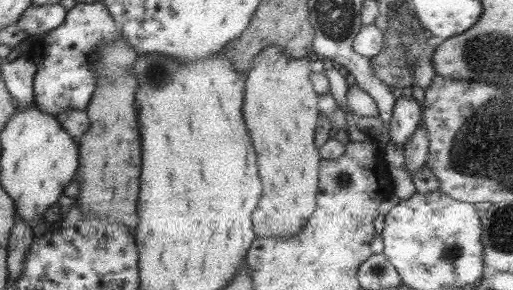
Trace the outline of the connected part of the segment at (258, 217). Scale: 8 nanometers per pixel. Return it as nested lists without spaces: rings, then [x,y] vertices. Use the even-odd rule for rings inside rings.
[[[266,46],[254,55],[245,76],[242,116],[250,140],[256,150],[258,176],[262,182],[260,198],[256,202],[250,221],[252,231],[258,238],[286,239],[296,235],[306,218],[314,212],[315,194],[318,186],[318,162],[322,160],[319,148],[314,145],[314,133],[318,122],[318,95],[310,84],[310,59],[313,54],[302,58],[288,58],[276,46]]]

